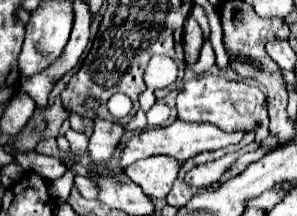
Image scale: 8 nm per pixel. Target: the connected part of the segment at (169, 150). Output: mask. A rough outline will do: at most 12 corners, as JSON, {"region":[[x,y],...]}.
{"region":[[176,120],[126,142],[118,164],[170,156],[178,162],[234,146],[244,132]]}

